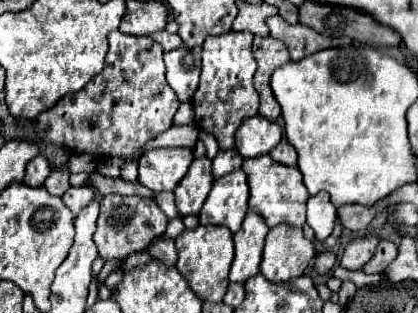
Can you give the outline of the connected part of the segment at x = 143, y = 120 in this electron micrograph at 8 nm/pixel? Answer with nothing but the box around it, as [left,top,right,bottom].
[38,31,180,159]

